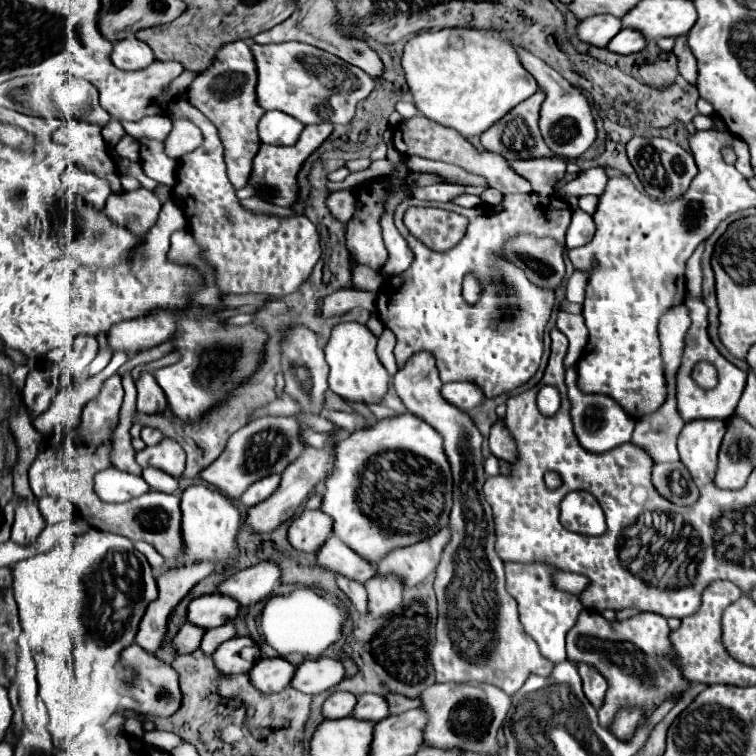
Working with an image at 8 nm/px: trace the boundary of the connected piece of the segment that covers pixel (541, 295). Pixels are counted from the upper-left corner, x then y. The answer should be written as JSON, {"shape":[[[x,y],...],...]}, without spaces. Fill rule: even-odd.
{"shape":[[[508,194],[494,208],[482,204],[469,209],[452,202],[408,198],[408,202],[402,202],[396,208],[394,220],[396,228],[416,254],[416,260],[404,274],[400,274],[400,280],[384,282],[382,292],[376,294],[376,310],[386,328],[396,336],[394,356],[398,366],[404,366],[412,354],[426,350],[436,356],[442,382],[472,382],[486,398],[496,398],[526,384],[540,366],[542,336],[552,314],[554,290],[538,288],[528,282],[520,268],[500,258],[500,246],[504,244],[504,238],[510,238],[512,234],[550,236],[564,244],[570,224],[570,206],[560,198],[556,204],[544,204],[544,198],[538,194]],[[410,206],[431,206],[458,212],[468,218],[468,232],[454,248],[436,252],[412,236],[404,226],[402,218]],[[466,272],[480,274],[480,284],[484,288],[480,302],[474,306],[466,304],[462,298],[462,278]],[[496,310],[506,314],[502,324],[508,330],[504,334],[488,320]]]}

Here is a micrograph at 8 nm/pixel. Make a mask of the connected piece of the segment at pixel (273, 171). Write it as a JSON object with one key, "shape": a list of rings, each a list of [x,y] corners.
{"shape":[[[316,124],[316,126],[306,126],[300,140],[296,142],[296,146],[268,146],[262,144],[256,158],[254,158],[254,168],[252,174],[248,178],[248,184],[260,184],[260,182],[272,182],[272,202],[280,204],[280,206],[294,206],[298,200],[298,172],[302,168],[302,164],[306,162],[306,158],[332,134],[334,126],[332,124]]]}

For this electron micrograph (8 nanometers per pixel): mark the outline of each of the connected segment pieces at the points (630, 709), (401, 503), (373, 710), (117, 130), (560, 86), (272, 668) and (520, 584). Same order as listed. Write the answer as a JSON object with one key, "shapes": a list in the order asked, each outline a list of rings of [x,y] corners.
{"shapes":[[[[626,706],[626,708],[620,708],[616,712],[616,718],[612,720],[612,726],[610,726],[610,732],[622,740],[622,742],[628,742],[632,740],[634,736],[634,730],[638,726],[638,722],[644,718],[644,712],[640,708],[634,708],[634,706]]],[[[406,412],[402,416],[394,416],[394,418],[384,418],[378,420],[374,426],[364,428],[364,430],[356,430],[354,434],[350,434],[348,438],[340,440],[336,444],[336,470],[332,472],[332,478],[328,478],[328,482],[324,482],[324,500],[322,500],[322,510],[334,518],[334,536],[338,536],[340,540],[348,542],[348,546],[352,546],[352,550],[356,550],[362,558],[368,558],[372,562],[380,562],[380,558],[384,558],[384,554],[388,554],[394,548],[400,546],[410,546],[414,542],[420,542],[432,534],[436,534],[438,530],[442,530],[448,524],[448,514],[452,510],[452,470],[450,470],[450,462],[448,456],[444,454],[444,446],[442,446],[442,436],[428,426],[424,420],[420,420],[418,416]]],[[[364,694],[358,698],[358,704],[352,712],[354,718],[360,718],[360,720],[372,720],[372,722],[380,722],[382,718],[390,716],[390,710],[388,710],[388,702],[384,696],[378,696],[378,694]]],[[[112,118],[106,126],[104,126],[104,130],[102,130],[102,136],[104,136],[104,140],[106,140],[106,144],[110,146],[110,148],[114,148],[118,142],[120,142],[120,138],[124,138],[124,128],[122,128],[122,124],[116,120],[116,118]]],[[[518,48],[518,54],[520,54],[520,60],[524,62],[524,68],[536,78],[540,90],[546,96],[540,110],[540,130],[546,144],[562,158],[568,158],[568,160],[580,158],[596,140],[596,122],[594,122],[594,114],[592,114],[588,98],[578,88],[570,86],[556,70],[552,70],[546,62],[536,58],[528,50]]],[[[262,658],[252,670],[250,678],[252,684],[270,694],[270,692],[280,692],[292,682],[292,674],[296,672],[296,666],[288,662],[286,658]]],[[[504,562],[504,570],[506,570],[506,588],[510,596],[518,602],[524,630],[538,642],[540,652],[548,660],[552,660],[554,664],[562,662],[566,658],[564,638],[568,630],[576,624],[580,612],[584,610],[580,598],[554,586],[552,576],[556,574],[558,568],[546,562]]]]}

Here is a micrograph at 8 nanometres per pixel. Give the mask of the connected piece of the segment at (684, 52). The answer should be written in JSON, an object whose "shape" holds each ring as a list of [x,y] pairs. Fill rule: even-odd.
{"shape":[[[684,36],[676,38],[674,54],[676,54],[676,58],[678,58],[678,74],[680,74],[688,84],[694,84],[694,82],[696,82],[696,76],[698,76],[696,58],[694,58],[694,54],[688,50],[688,44],[686,44],[686,38],[684,38]]]}

